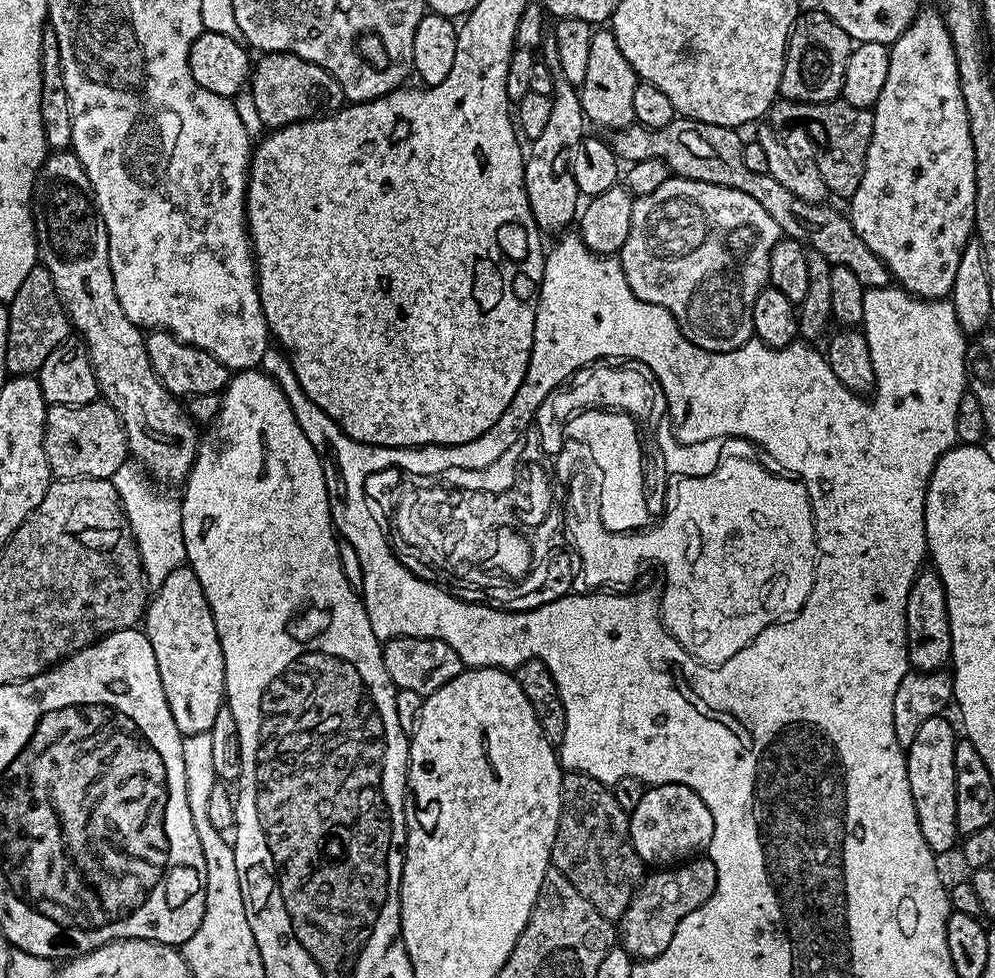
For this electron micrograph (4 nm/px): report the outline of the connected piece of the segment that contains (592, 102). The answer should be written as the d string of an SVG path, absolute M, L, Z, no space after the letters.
M611 30L593 31L590 38L590 59L588 59L586 65L586 78L582 78L582 82L578 86L585 121L592 123L593 120L598 127L608 128L607 130L628 128L636 123L634 118L634 90L637 83L636 71L632 69L630 62L626 62L626 57L622 55L622 50L618 50L618 40L614 38Z

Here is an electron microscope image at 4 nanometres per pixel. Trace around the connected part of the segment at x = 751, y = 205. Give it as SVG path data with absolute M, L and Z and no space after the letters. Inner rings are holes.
M670 178L666 182L662 182L662 186L658 186L658 190L654 190L654 194L646 194L633 203L630 234L626 234L626 242L618 253L618 259L626 274L626 282L630 286L630 290L634 290L634 294L638 298L642 298L654 306L662 306L662 310L669 312L678 322L684 337L690 342L694 342L694 346L707 352L733 352L735 348L742 347L747 340L753 339L754 298L758 298L760 291L769 283L770 250L774 250L774 246L780 239L782 239L782 233L778 222L774 222L774 218L770 218L770 214L766 214L766 210L762 210L760 203L754 202L754 198L750 198L750 194L742 194L742 190L730 190L726 186L714 186L710 182Z

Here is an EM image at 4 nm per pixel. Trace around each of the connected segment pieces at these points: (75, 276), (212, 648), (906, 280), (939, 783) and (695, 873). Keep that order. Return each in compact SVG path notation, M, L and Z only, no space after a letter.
M56 150L45 156L32 191L32 217L39 263L47 270L54 282L54 290L62 302L69 325L74 329L75 335L88 347L90 366L94 370L99 395L118 414L122 422L129 457L134 458L135 463L157 485L176 483L179 485L188 479L188 471L192 468L196 457L198 428L189 420L181 401L171 396L158 382L144 349L145 333L137 328L134 322L130 322L130 318L126 318L126 310L122 310L122 302L118 302L118 294L114 290L114 280L110 270L108 239L104 223L101 222L100 214L90 195L82 162L75 152Z
M187 566L175 568L155 589L156 596L147 601L142 621L142 630L150 638L150 646L154 646L154 658L158 662L158 674L162 678L162 690L166 694L166 702L170 706L170 714L174 714L174 726L178 726L183 737L211 732L214 718L220 707L226 704L224 694L224 659L222 646L218 638L218 630L214 626L214 614L206 602L206 594L194 574Z
M917 11L916 20L890 46L888 53L890 70L886 70L886 86L878 94L876 107L872 109L874 134L870 138L870 150L866 150L866 170L858 190L850 198L852 212L850 219L854 230L866 242L868 249L887 266L891 279L904 291L922 300L942 300L951 293L954 286L954 273L962 258L962 250L973 239L976 223L974 222L974 142L970 142L970 126L966 118L966 102L962 102L962 90L958 82L958 62L954 58L954 48L950 42L950 30L939 11Z
M943 715L930 718L919 728L914 742L910 742L906 749L910 794L914 800L918 826L922 830L922 838L926 838L926 846L930 846L933 854L948 852L952 847L953 851L960 836L954 798L954 750L958 732L952 729L950 721L944 719Z
M693 858L679 866L653 871L641 879L632 901L618 921L618 944L637 961L652 960L670 946L674 930L694 910L698 910L714 894L718 874L711 858Z

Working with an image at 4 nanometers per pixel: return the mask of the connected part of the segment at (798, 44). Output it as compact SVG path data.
M823 10L816 12L801 11L797 15L792 33L788 35L788 49L784 55L784 69L780 79L780 96L786 100L794 100L798 104L825 104L840 96L842 82L846 78L846 62L850 62L850 54L854 41L848 37L846 30L838 26Z

